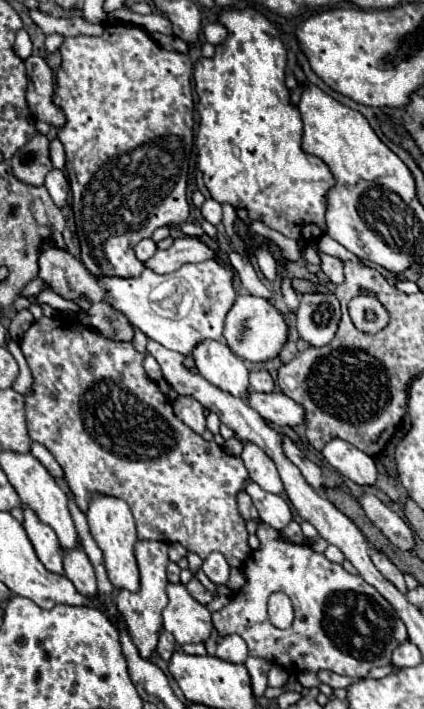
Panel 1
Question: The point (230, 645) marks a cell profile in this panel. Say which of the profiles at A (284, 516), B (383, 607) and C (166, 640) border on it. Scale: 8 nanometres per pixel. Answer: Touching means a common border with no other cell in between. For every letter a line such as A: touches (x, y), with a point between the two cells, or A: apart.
A: apart
B: touches (241, 637)
C: apart

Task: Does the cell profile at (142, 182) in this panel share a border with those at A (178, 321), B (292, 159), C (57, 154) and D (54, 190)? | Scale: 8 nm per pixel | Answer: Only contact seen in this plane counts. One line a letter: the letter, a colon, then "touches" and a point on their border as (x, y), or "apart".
A: touches (122, 277)
B: touches (194, 132)
C: touches (64, 151)
D: touches (69, 187)

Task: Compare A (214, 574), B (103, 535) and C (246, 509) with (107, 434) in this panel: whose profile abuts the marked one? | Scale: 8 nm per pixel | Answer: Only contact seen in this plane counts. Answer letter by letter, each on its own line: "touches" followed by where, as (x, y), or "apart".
A: touches (223, 555)
B: touches (124, 502)
C: touches (238, 507)

